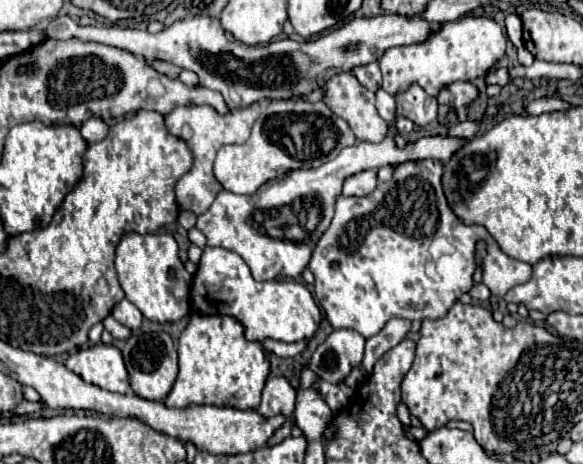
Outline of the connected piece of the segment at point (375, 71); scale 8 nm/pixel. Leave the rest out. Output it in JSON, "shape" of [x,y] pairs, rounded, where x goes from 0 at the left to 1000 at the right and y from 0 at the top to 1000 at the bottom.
{"shape":[[[642,131],[638,140],[617,140],[607,149],[611,170],[635,196],[648,196],[652,179],[655,179],[655,157],[652,157],[652,140]]]}

